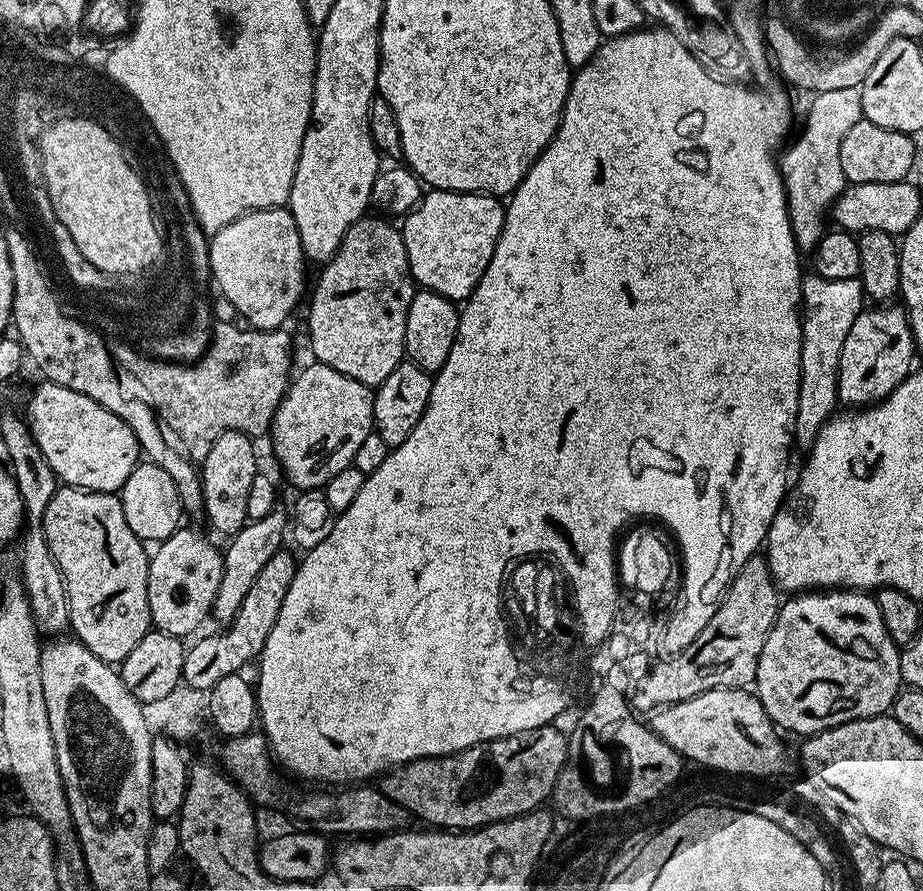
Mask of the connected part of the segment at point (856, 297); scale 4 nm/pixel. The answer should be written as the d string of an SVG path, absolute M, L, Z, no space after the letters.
M815 274L803 277L800 285L802 301L802 354L800 355L800 389L798 390L798 414L794 422L795 447L807 450L818 438L820 428L837 411L838 362L842 358L842 346L854 318L865 307L864 287L859 279L831 280Z

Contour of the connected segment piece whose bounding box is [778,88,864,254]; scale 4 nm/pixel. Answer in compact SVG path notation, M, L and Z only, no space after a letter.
M859 88L826 90L813 95L811 100L808 121L805 122L800 137L792 145L789 143L778 156L778 167L784 178L784 194L788 201L788 217L792 223L792 239L804 254L811 253L816 243L824 237L824 216L826 220L832 203L844 193L846 181L840 157L842 138L846 130L857 124L864 114L860 105Z

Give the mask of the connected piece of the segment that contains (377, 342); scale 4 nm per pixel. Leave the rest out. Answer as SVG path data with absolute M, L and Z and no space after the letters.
M366 214L354 222L354 226L346 230L346 238L342 238L338 250L319 269L320 277L313 288L311 285L312 301L308 304L308 340L316 355L313 357L319 363L338 370L338 374L346 374L346 378L354 378L354 382L362 382L371 389L386 382L386 378L390 378L390 370L397 368L405 359L406 314L414 291L404 233L391 222L391 219L376 214Z

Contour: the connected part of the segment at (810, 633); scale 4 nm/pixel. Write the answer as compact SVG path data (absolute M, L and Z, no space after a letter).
M809 590L792 594L781 603L766 646L762 646L754 694L777 729L801 732L801 737L807 738L846 722L885 715L902 691L900 653L890 634L886 634L875 595L864 590Z

